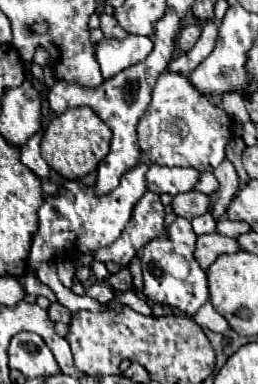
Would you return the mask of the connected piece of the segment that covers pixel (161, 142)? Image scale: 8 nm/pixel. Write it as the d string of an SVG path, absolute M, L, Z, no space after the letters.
M167 70L163 72L163 76L159 76L153 88L153 100L147 112L143 114L137 132L139 132L139 148L143 156L149 158L149 162L159 166L191 166L199 172L205 172L205 170L215 170L225 160L225 148L233 140L233 120L225 114L225 110L221 110L205 94L201 94L185 74Z

